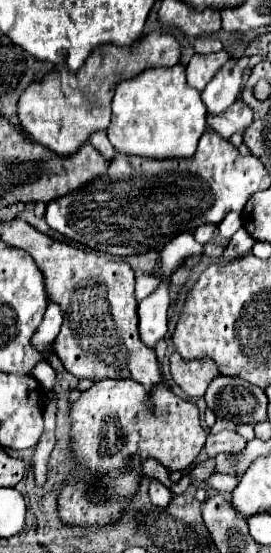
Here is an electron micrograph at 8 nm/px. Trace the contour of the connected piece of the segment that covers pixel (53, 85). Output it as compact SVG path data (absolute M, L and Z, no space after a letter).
M164 31L140 37L130 47L104 45L88 57L86 65L76 75L68 75L66 69L58 67L46 81L30 85L30 89L22 93L22 101L18 101L22 127L40 145L46 145L62 157L70 157L90 141L92 133L108 129L110 103L118 81L132 79L150 67L172 67L178 63L178 57L180 45Z

